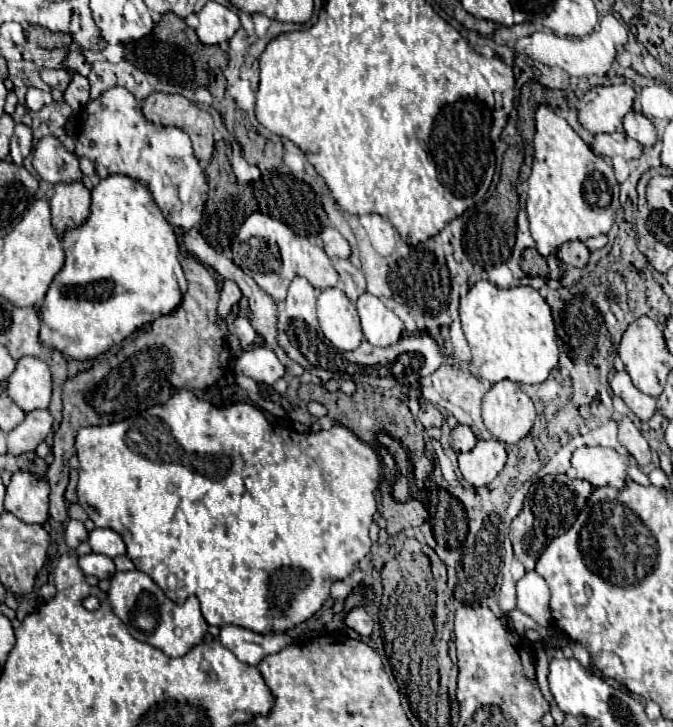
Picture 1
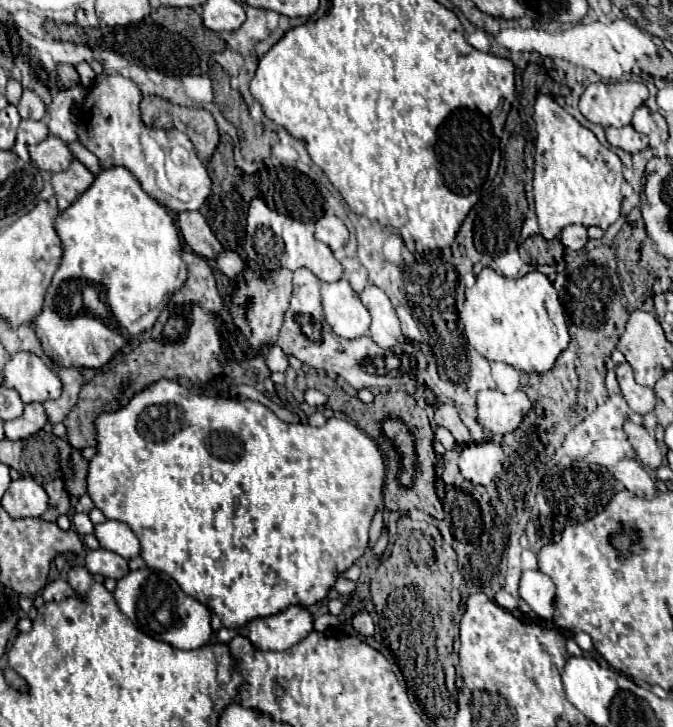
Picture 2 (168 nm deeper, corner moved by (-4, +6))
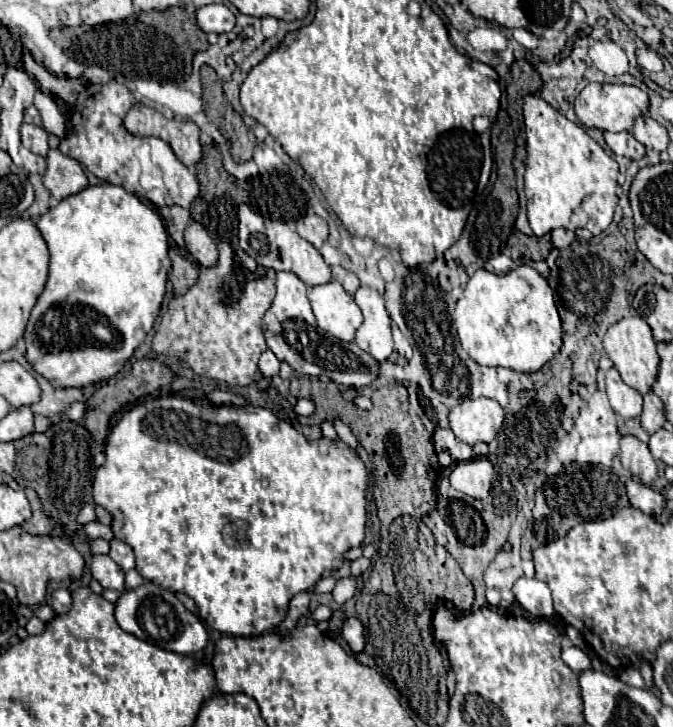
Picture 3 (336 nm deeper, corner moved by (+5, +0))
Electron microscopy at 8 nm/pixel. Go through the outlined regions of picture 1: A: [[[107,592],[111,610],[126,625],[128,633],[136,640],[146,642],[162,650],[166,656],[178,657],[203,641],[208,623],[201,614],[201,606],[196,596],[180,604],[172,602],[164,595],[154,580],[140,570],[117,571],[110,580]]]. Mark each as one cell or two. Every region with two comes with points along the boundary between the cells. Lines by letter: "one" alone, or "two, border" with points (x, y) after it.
A: one

